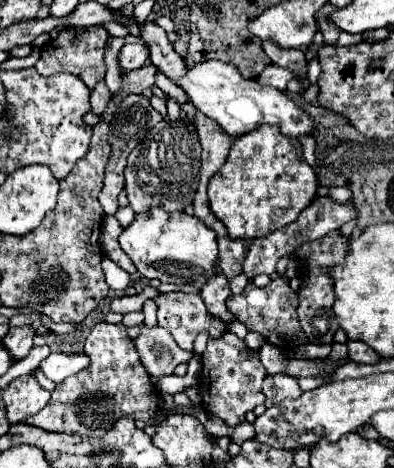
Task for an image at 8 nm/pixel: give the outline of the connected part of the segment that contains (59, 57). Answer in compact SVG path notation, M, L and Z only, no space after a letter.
M102 26L84 28L82 36L76 32L76 28L68 28L60 32L56 40L44 46L40 60L36 62L36 70L40 74L56 74L56 72L70 72L80 76L88 88L94 88L100 78L104 78L106 66L104 66L104 48L106 48L108 32Z

